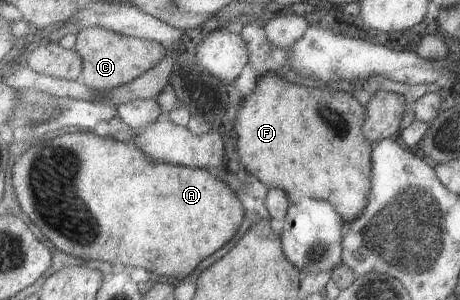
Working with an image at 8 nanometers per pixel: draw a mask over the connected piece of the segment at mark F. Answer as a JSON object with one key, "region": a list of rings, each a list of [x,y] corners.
{"region":[[[268,72],[256,80],[255,88],[244,98],[235,119],[241,163],[247,173],[260,178],[268,187],[284,189],[290,195],[290,203],[296,203],[300,197],[329,201],[348,223],[366,205],[370,187],[372,143],[361,132],[364,114],[364,105],[351,93],[328,85],[295,84],[278,72]]]}

